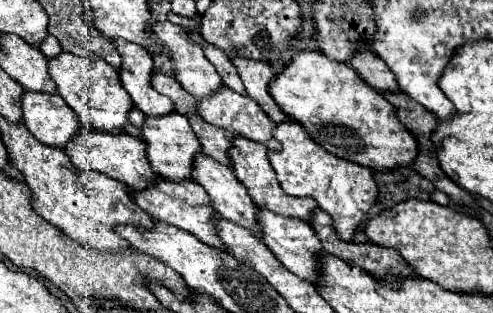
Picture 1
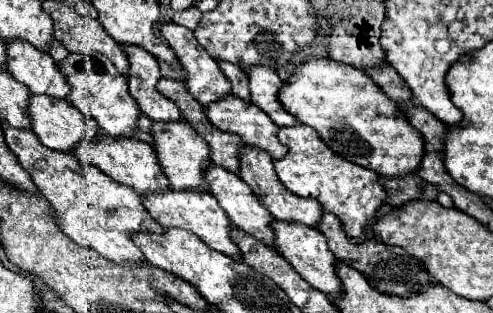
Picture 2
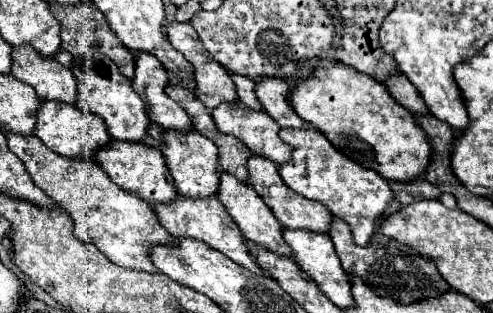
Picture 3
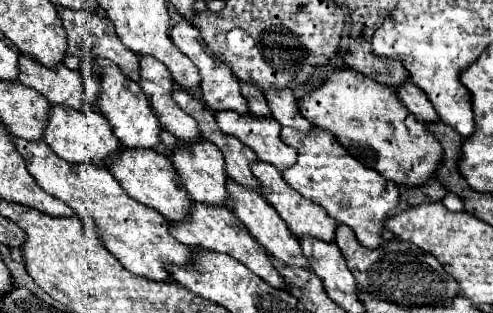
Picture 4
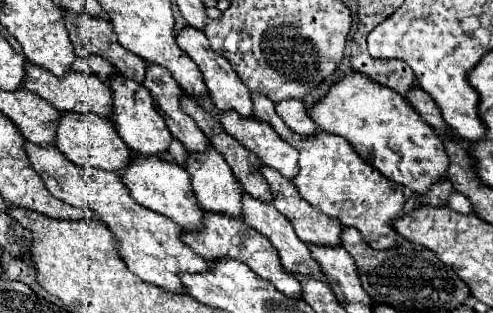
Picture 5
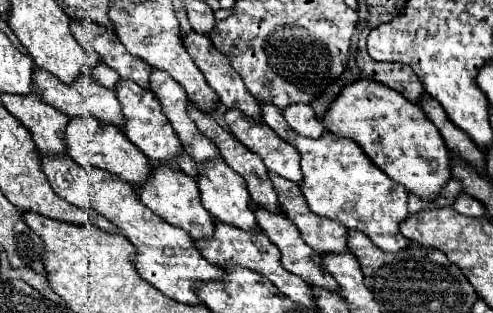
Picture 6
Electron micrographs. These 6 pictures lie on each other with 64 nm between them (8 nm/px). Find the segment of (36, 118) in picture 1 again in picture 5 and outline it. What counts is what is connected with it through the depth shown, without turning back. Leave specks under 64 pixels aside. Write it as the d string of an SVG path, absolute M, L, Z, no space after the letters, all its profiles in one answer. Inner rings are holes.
M60 112L54 146L74 164L112 170L112 172L118 172L118 174L126 170L126 166L132 158L132 150L128 150L128 146L120 140L114 124L106 118L100 118L98 114L90 114L90 112L88 114Z

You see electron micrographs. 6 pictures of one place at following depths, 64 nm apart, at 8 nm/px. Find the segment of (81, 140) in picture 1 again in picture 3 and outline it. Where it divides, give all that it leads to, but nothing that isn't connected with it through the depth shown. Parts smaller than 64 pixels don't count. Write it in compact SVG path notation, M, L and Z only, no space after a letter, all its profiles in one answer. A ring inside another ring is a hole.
M110 140L110 144L106 144L104 148L98 148L92 156L92 160L96 160L96 164L124 190L140 196L142 200L146 200L150 206L154 204L166 204L172 202L178 192L174 190L174 184L168 178L168 168L164 164L164 156L158 148L152 148L148 144L124 144L122 140Z

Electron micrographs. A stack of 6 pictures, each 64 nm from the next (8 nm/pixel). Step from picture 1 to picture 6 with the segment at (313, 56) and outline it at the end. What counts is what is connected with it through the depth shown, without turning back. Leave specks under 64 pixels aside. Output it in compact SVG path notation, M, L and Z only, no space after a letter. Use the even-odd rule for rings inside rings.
M370 78L346 84L320 120L332 134L354 140L386 176L422 200L432 202L452 178L450 156L438 128L430 124L416 104L384 84L376 84Z

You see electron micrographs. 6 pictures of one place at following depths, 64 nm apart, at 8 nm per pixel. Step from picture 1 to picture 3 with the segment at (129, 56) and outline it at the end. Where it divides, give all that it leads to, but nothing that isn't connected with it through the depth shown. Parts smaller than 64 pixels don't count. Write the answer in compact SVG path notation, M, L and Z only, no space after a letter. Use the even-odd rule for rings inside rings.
M134 52L136 72L132 78L132 88L140 94L148 108L148 116L162 128L190 130L188 114L164 92L168 84L168 74L164 66L148 52Z

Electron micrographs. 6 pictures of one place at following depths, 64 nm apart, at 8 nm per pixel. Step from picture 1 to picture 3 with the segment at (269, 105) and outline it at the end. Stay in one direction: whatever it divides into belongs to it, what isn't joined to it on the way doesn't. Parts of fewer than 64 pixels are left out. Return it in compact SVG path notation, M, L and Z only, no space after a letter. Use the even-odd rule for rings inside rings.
M272 76L258 80L254 86L254 92L256 92L258 102L262 104L264 112L268 112L280 126L302 128L306 124L290 106L290 102L288 102L290 86L284 80L272 78Z

